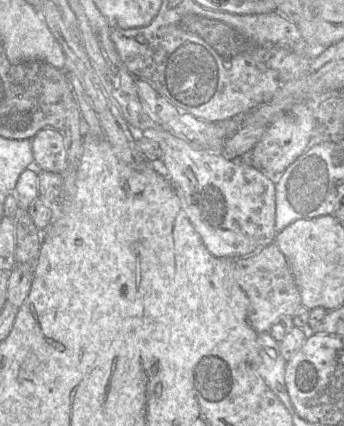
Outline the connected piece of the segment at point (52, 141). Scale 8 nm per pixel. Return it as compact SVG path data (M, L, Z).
M47 127L32 138L34 168L62 174L66 168L67 151L62 131Z

